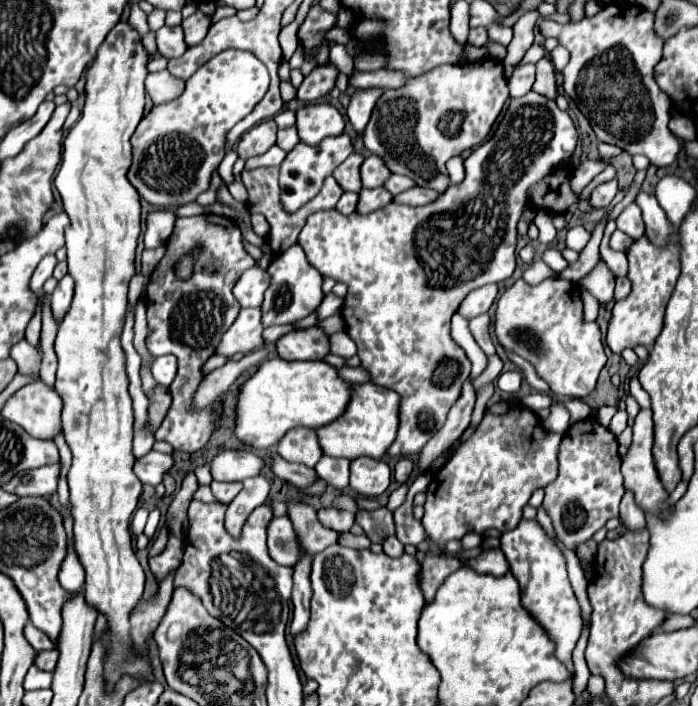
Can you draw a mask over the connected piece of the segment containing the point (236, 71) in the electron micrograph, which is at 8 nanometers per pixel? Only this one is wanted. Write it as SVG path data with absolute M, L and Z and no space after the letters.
M224 51L186 81L186 91L164 105L154 105L132 135L128 181L154 207L194 203L210 187L212 173L226 155L228 131L244 119L268 89L266 67L248 51Z

